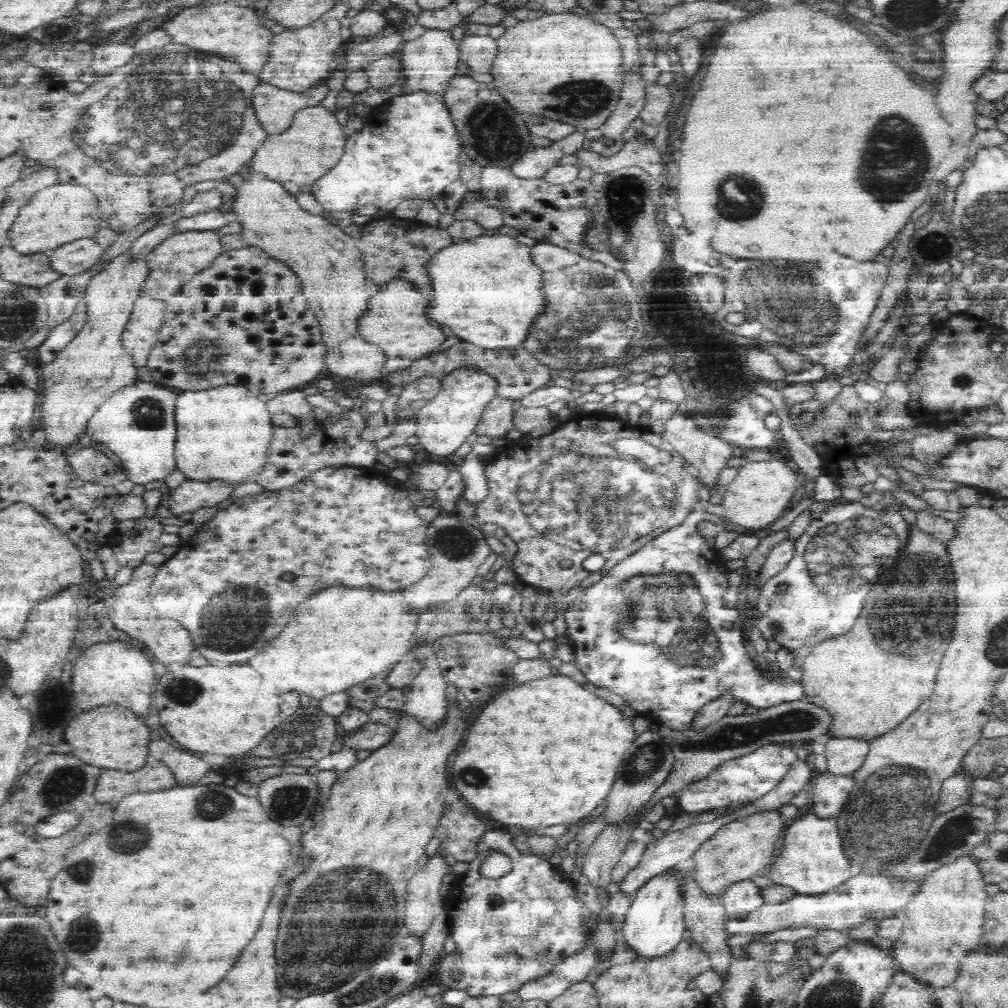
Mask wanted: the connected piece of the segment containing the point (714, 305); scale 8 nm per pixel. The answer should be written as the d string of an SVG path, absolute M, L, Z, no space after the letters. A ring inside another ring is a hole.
M694 274L690 278L696 302L706 310L715 313L725 300L724 279L712 274Z

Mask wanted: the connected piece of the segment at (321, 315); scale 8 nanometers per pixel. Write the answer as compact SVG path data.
M251 163L237 172L233 185L236 192L230 210L242 227L244 240L295 272L309 310L317 317L321 340L327 348L326 371L342 378L382 381L386 356L356 334L356 319L365 311L368 294L364 287L364 264L355 237L346 234L342 225L337 226L320 214L304 210L296 194L290 193L284 183L268 178L264 171L256 171Z

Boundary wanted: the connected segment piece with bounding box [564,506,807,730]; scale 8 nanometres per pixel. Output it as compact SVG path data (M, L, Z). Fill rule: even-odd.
M698 506L692 509L682 524L658 534L644 548L629 554L598 582L585 588L564 613L568 621L568 637L575 653L575 665L588 680L614 690L624 702L642 704L642 708L648 708L642 715L672 729L688 728L702 708L725 697L732 703L764 711L783 703L806 700L807 696L805 687L780 670L776 662L762 668L760 662L746 651L739 611L724 606L722 601L729 585L726 573L718 571L720 558L696 532L698 521L714 520L719 523L720 519L706 508Z

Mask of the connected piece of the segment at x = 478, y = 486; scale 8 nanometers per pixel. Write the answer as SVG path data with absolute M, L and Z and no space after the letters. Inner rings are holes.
M468 451L463 456L464 462L457 468L462 490L460 496L470 503L477 503L482 500L488 492L486 475L484 474L484 461L474 456L474 452Z

